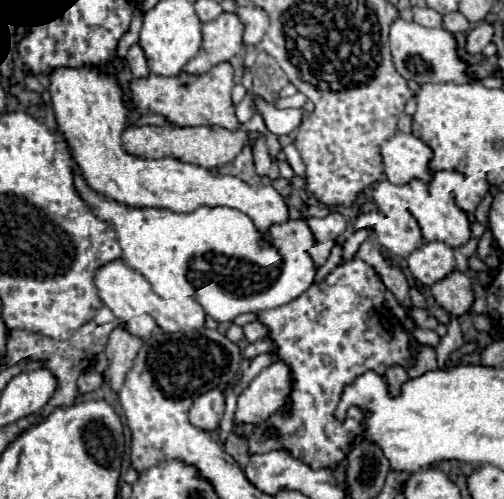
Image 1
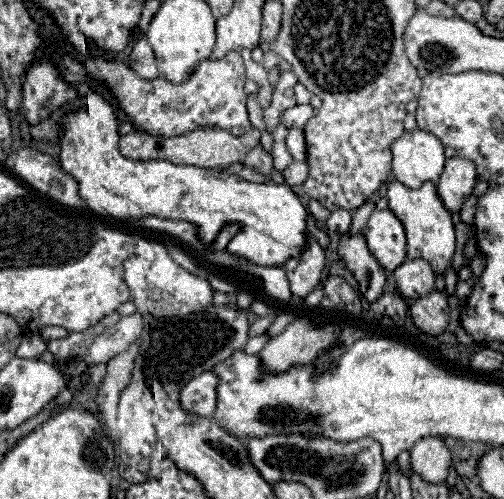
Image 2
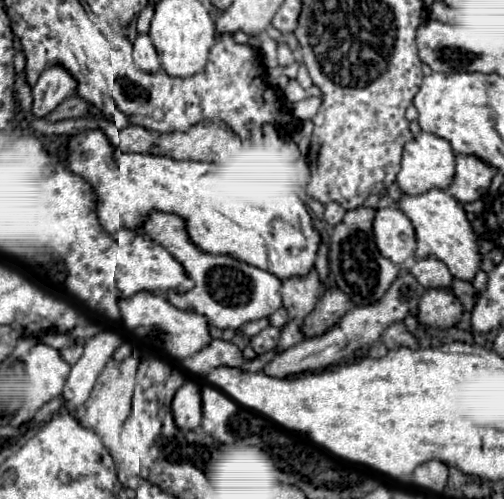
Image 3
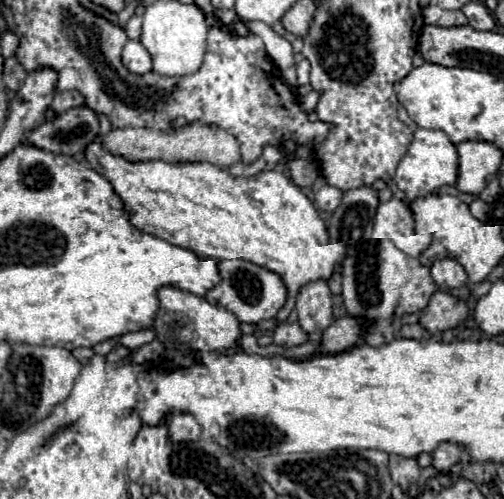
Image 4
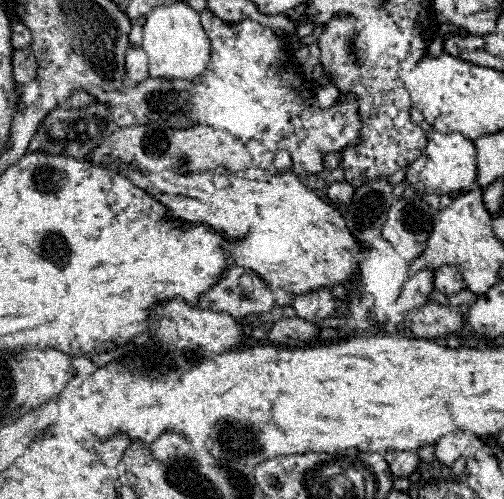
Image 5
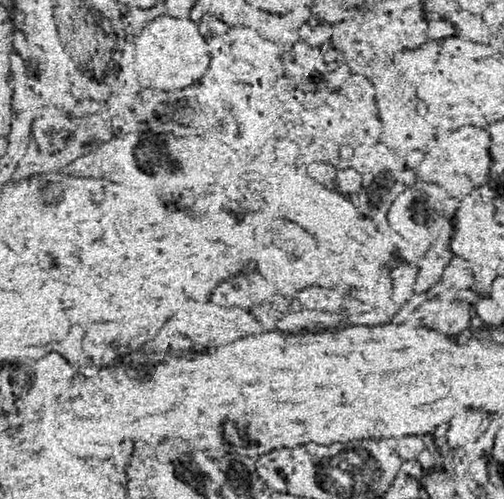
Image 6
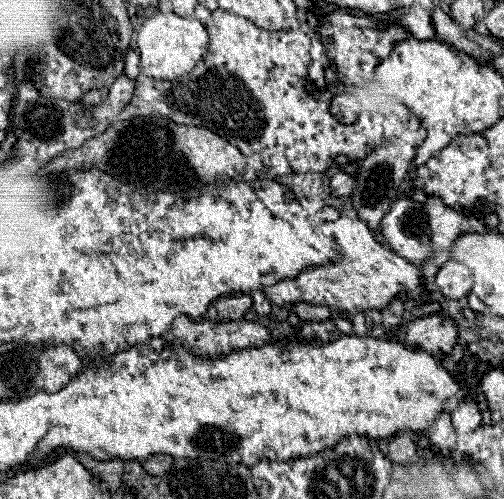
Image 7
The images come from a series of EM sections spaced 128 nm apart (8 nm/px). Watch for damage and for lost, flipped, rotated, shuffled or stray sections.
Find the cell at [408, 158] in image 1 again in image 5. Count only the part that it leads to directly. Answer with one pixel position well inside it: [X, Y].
[448, 168]

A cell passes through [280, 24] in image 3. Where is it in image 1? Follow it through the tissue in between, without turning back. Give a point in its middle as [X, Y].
[255, 20]

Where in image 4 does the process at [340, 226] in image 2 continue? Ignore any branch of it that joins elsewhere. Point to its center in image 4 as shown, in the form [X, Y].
[329, 198]

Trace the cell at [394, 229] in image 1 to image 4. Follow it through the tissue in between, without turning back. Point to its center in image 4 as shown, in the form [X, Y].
[394, 223]

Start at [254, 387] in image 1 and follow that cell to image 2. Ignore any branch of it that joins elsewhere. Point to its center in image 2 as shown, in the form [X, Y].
[302, 340]

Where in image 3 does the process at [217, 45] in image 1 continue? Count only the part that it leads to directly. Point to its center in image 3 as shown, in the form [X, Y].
[256, 3]

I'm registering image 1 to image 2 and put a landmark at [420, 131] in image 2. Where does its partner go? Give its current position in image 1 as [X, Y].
[417, 137]

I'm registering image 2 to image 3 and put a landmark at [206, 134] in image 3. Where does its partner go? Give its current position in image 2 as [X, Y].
[201, 137]

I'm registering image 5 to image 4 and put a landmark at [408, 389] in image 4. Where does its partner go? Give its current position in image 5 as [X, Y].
[404, 392]

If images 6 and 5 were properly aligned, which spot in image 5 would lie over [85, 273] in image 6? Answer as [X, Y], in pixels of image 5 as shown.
[89, 264]

